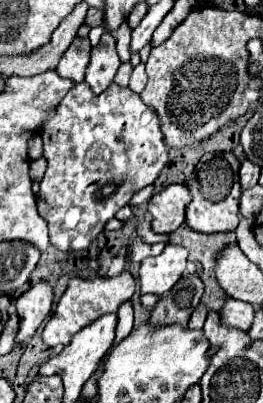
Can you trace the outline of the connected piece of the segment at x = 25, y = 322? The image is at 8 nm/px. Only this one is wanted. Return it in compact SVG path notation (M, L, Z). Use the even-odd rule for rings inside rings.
M40 279L36 285L32 285L26 293L22 293L16 299L16 309L20 317L20 331L16 339L20 345L36 333L38 325L50 313L52 299L54 299L54 289L46 279Z

